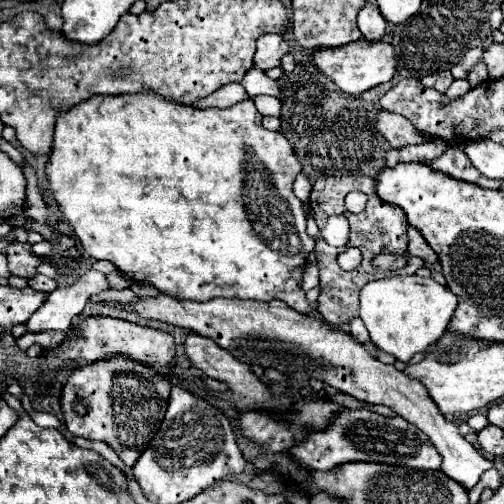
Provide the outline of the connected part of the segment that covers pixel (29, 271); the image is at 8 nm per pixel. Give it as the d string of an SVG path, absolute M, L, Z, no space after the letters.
M20 242L8 244L8 268L12 274L30 278L36 274L38 264L42 264L42 260L30 252L30 244L20 244Z

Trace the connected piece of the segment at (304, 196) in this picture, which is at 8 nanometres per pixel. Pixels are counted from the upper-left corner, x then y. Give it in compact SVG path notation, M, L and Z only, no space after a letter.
M300 172L298 176L296 176L296 180L294 180L294 194L304 202L304 204L308 204L308 198L310 198L310 181L306 178L306 174L304 172Z

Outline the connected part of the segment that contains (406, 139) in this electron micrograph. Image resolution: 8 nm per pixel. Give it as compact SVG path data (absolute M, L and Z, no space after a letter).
M384 110L378 114L378 130L392 144L392 148L402 148L408 144L422 144L432 140L432 136L420 136L420 132L416 132L416 128L404 116L396 116Z

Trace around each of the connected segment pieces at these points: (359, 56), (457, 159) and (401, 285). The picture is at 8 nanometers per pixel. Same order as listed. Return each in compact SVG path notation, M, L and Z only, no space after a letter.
M358 40L340 48L322 48L312 54L314 64L346 94L362 94L374 86L380 86L396 74L396 52L388 42Z
M446 148L446 152L436 158L436 160L422 160L422 164L430 166L432 170L436 172L442 172L450 178L456 178L456 180L464 180L464 182L470 182L470 184L478 184L482 188L490 188L490 190L498 190L500 188L500 180L490 180L486 176L482 176L474 164L468 160L468 156L458 150L458 148Z
M416 274L374 280L360 290L360 318L370 340L400 362L410 362L414 354L424 352L446 332L456 304L458 298L446 286Z

